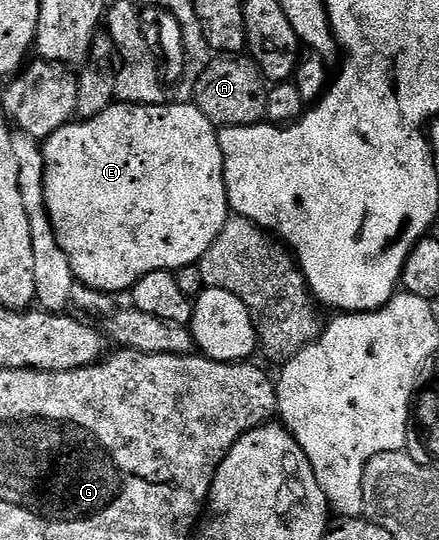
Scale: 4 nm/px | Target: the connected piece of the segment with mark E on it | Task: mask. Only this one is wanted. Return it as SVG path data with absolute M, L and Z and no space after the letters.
M115 103L107 107L100 115L75 119L69 125L57 129L51 137L45 138L42 145L44 155L44 195L46 206L52 219L52 227L56 231L56 239L68 255L68 263L72 267L75 278L81 284L92 287L101 293L119 295L125 291L133 290L134 284L144 275L152 271L169 269L177 271L189 265L197 265L198 260L216 243L216 235L224 231L224 223L232 216L230 200L226 194L224 183L224 159L218 142L219 130L201 113L197 105L128 105Z

